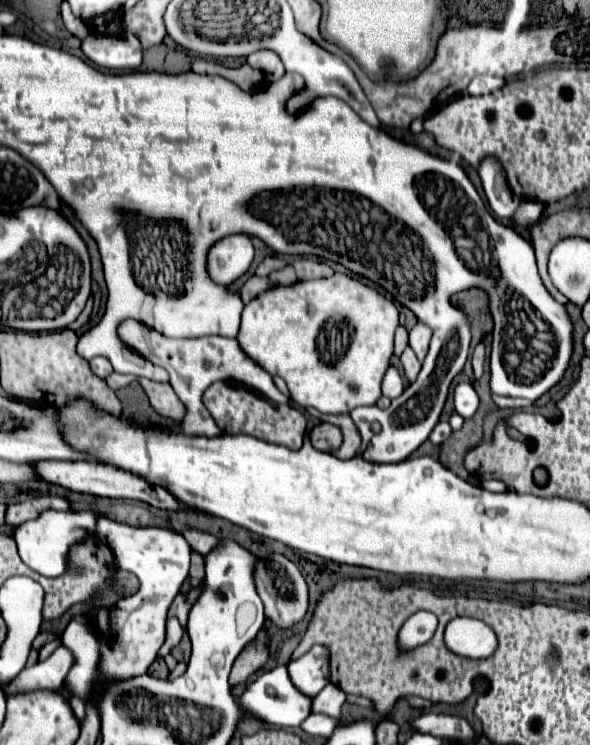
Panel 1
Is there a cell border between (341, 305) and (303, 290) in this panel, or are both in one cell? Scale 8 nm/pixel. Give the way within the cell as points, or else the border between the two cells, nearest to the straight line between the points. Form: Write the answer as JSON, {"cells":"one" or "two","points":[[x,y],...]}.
{"cells":"one","points":[[320,306]]}

